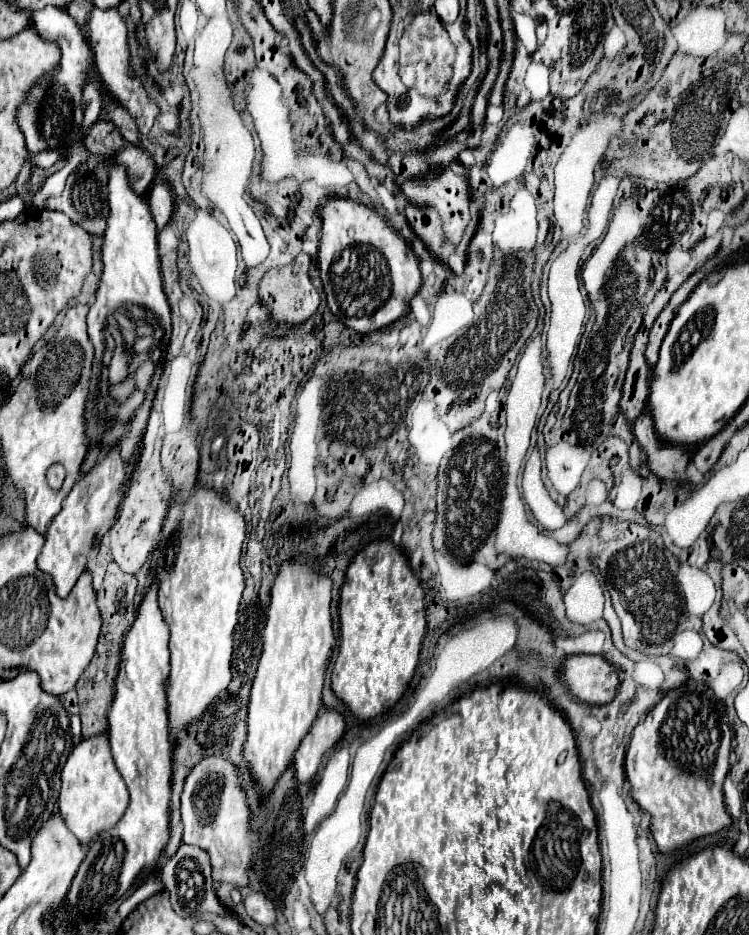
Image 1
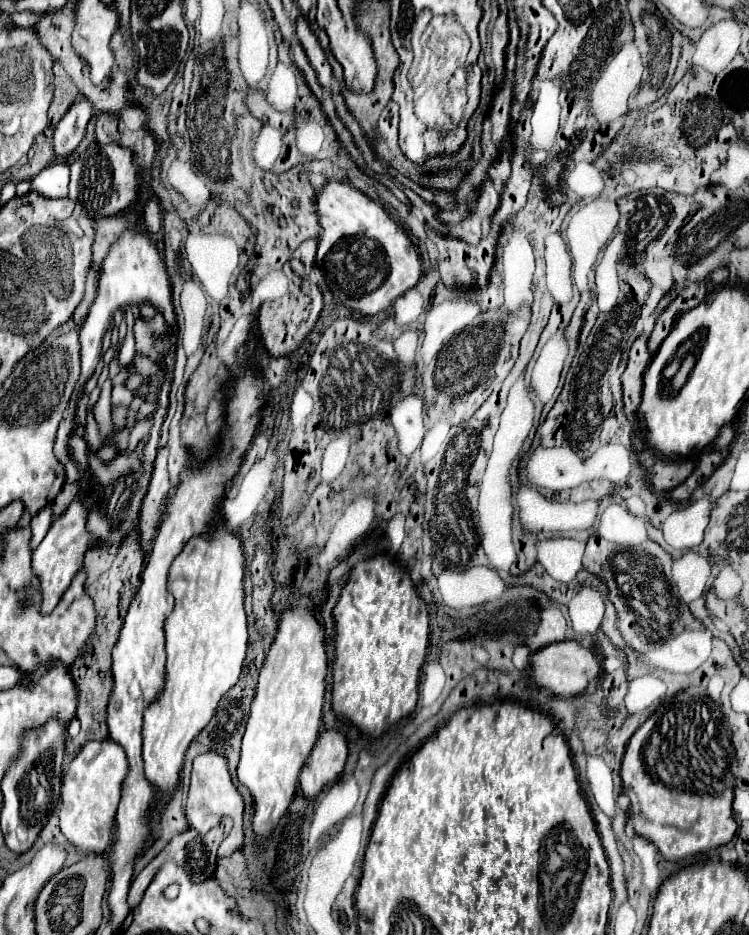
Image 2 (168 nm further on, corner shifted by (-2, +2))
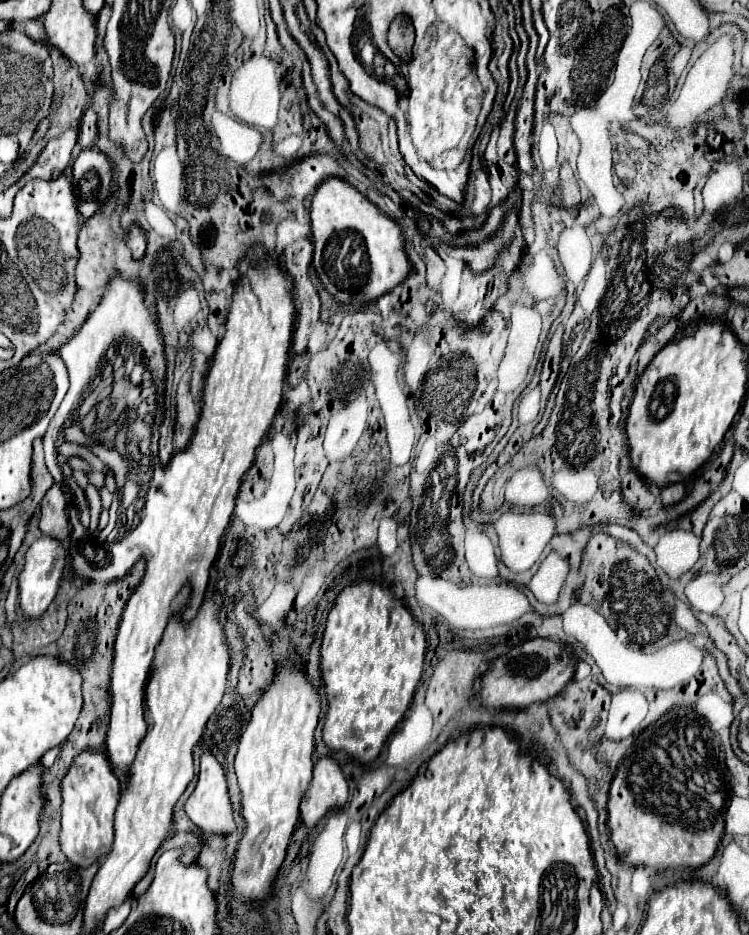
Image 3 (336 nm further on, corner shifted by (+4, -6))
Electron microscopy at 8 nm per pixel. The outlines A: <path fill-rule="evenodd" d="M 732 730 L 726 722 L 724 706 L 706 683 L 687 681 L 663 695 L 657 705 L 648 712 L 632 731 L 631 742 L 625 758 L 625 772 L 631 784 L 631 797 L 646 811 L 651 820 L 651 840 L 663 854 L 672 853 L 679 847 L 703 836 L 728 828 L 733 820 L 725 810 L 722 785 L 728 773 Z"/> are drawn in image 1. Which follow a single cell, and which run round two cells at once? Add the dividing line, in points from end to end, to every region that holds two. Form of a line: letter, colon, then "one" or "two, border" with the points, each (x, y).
A: one

